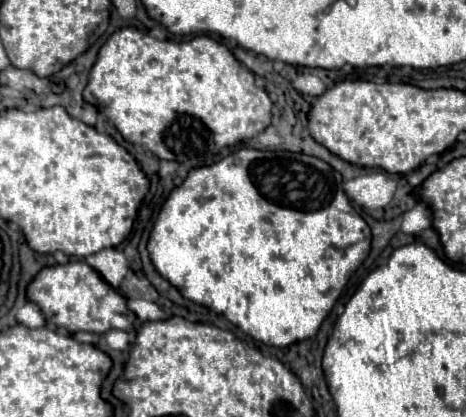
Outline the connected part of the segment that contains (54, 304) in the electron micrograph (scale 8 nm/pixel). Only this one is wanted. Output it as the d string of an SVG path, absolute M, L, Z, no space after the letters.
M75 260L65 266L43 268L29 284L27 296L41 308L49 324L55 324L57 328L67 328L69 332L79 330L95 334L105 334L109 330L129 332L135 322L135 314L127 308L127 298L119 294L113 286L109 286L99 276L99 272L93 270L83 260Z

